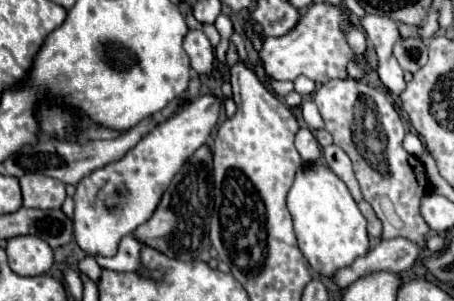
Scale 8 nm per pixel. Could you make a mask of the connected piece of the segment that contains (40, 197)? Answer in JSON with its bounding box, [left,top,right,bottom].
[19,175,65,209]

